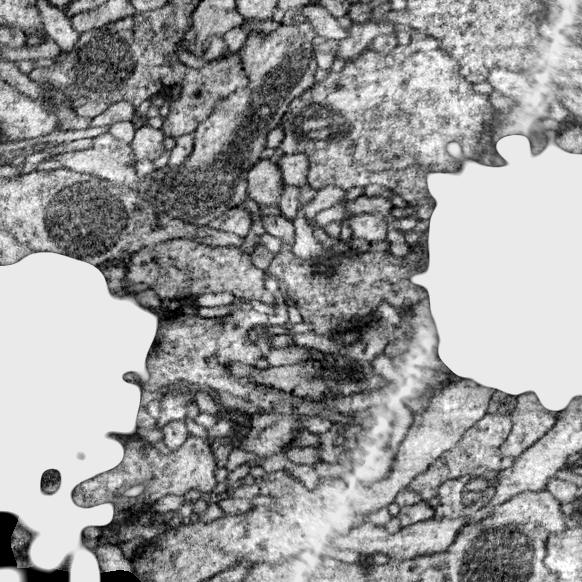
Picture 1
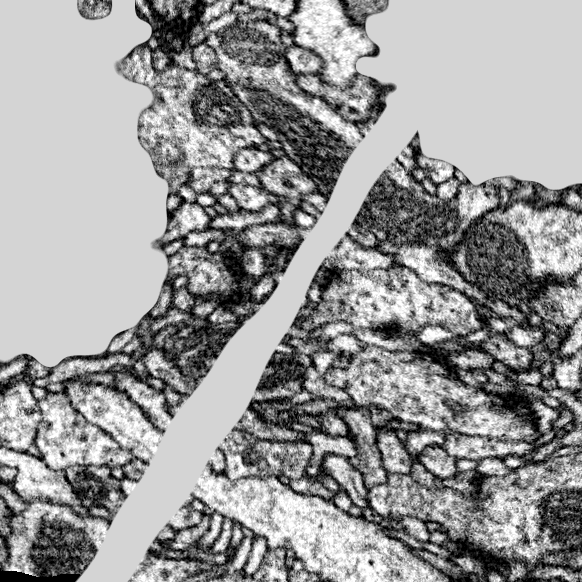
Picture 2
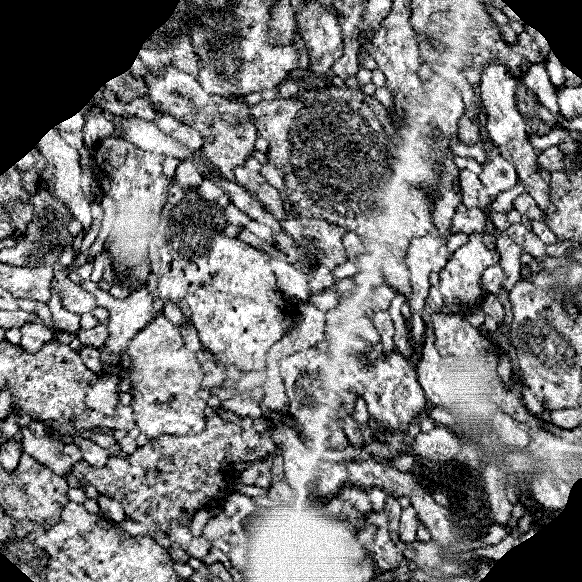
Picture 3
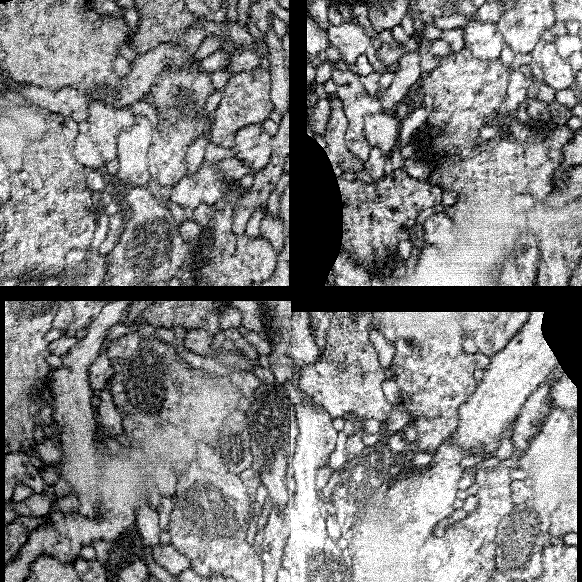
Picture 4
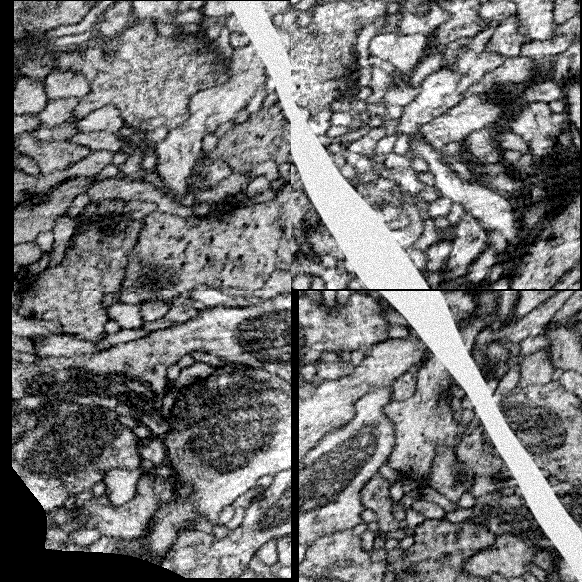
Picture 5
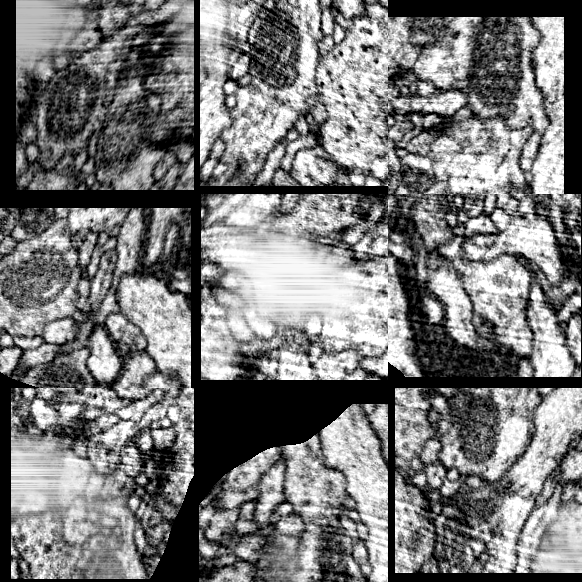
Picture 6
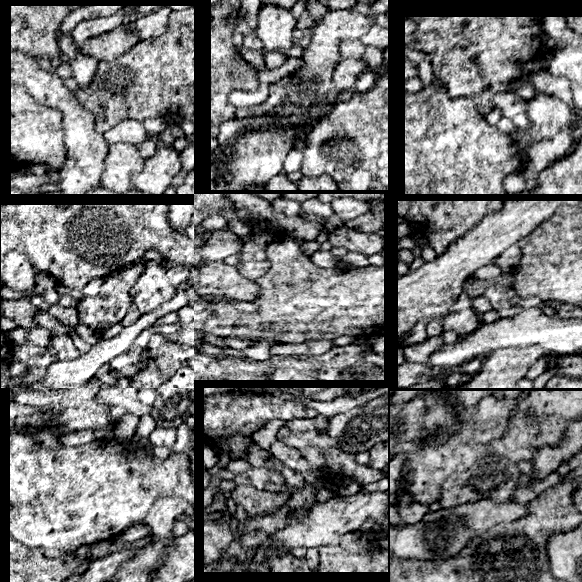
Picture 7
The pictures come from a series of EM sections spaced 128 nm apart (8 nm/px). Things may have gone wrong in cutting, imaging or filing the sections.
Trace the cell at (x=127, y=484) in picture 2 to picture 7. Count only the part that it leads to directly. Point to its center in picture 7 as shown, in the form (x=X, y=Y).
(x=410, y=512)

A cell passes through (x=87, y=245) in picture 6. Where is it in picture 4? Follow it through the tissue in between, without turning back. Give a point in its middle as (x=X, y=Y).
(x=165, y=478)

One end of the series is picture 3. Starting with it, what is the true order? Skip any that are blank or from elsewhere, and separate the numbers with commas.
3, 5, 6, 4, 7, 1, 2

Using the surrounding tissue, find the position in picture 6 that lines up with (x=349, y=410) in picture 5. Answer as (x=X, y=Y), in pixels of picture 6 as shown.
(x=205, y=56)

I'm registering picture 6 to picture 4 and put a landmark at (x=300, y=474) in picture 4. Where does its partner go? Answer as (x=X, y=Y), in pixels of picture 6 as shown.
(x=512, y=555)

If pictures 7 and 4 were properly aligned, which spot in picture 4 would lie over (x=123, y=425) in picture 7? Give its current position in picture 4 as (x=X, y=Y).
(x=379, y=410)

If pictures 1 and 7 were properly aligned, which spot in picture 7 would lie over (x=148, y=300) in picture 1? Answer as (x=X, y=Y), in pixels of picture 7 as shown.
(x=145, y=315)

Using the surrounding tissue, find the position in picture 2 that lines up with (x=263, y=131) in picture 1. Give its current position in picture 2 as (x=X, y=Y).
(x=279, y=127)

